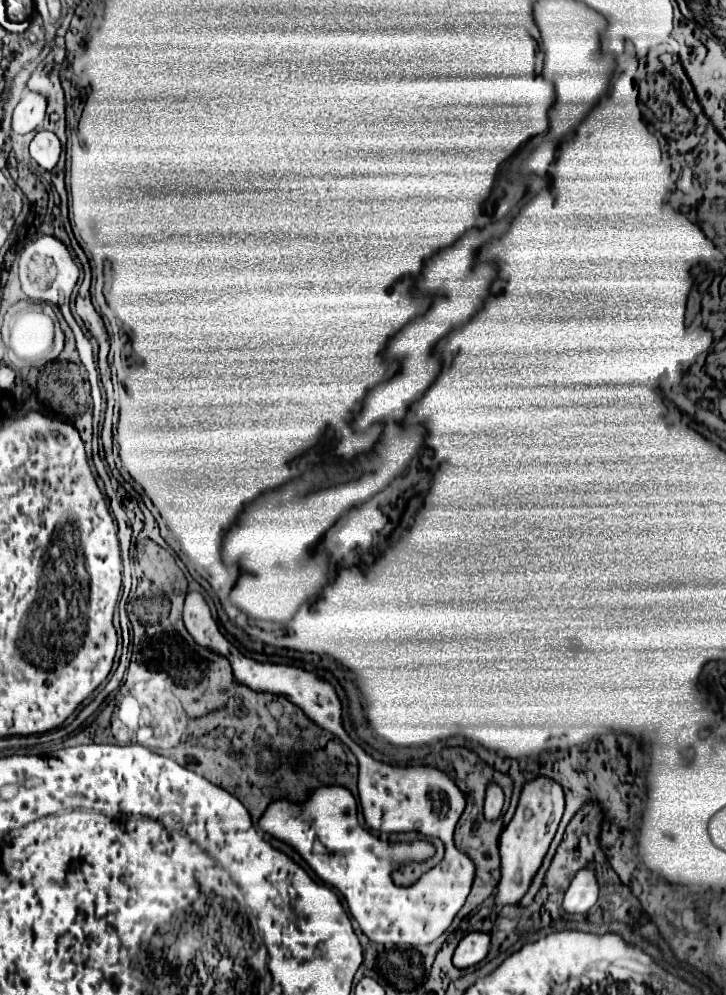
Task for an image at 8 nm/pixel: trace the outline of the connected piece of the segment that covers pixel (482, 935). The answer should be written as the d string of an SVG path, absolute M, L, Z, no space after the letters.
M470 932L460 940L452 962L456 968L474 966L486 958L488 948L490 948L490 932Z

